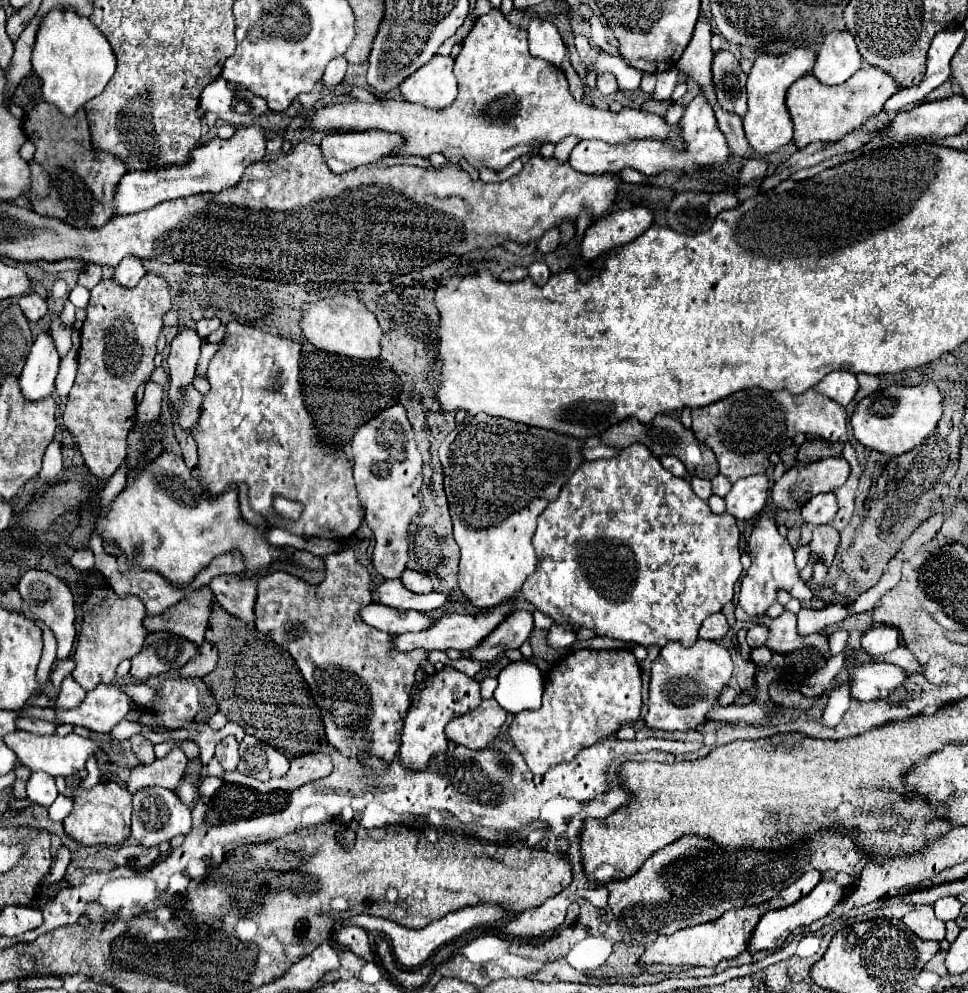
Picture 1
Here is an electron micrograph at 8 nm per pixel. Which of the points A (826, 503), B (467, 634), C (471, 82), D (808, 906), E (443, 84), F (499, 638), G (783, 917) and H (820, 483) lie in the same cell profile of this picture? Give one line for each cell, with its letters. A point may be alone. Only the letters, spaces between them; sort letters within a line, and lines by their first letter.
A
B
C
D G
E
F
H

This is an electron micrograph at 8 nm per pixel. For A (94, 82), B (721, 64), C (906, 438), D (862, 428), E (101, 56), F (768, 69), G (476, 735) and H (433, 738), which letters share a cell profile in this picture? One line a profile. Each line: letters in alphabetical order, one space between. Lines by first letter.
A E
B
C D
F
G
H

